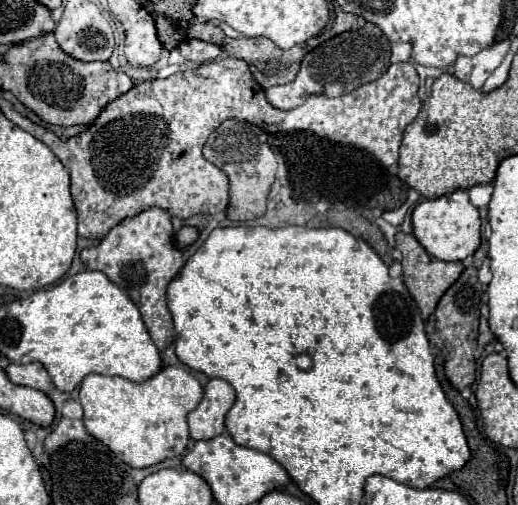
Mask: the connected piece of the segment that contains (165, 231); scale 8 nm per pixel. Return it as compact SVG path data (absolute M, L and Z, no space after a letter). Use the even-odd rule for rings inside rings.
M151 207L121 221L109 231L109 235L101 239L99 245L81 251L81 259L87 269L105 273L135 301L143 315L143 323L159 351L165 351L173 341L173 321L167 307L167 285L181 273L185 265L181 253L171 245L171 235L171 215L159 207Z

